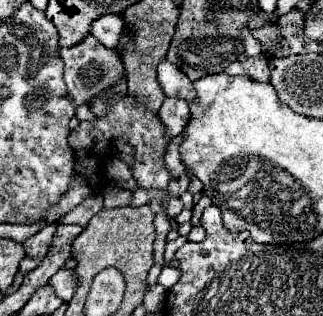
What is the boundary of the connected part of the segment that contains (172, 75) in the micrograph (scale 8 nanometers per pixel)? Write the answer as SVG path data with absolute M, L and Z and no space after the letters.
M168 60L160 62L160 66L158 66L158 82L160 82L166 96L172 96L172 98L180 96L186 102L196 100L196 92L194 92L192 82L188 80L188 76L184 76L184 72L180 72Z

